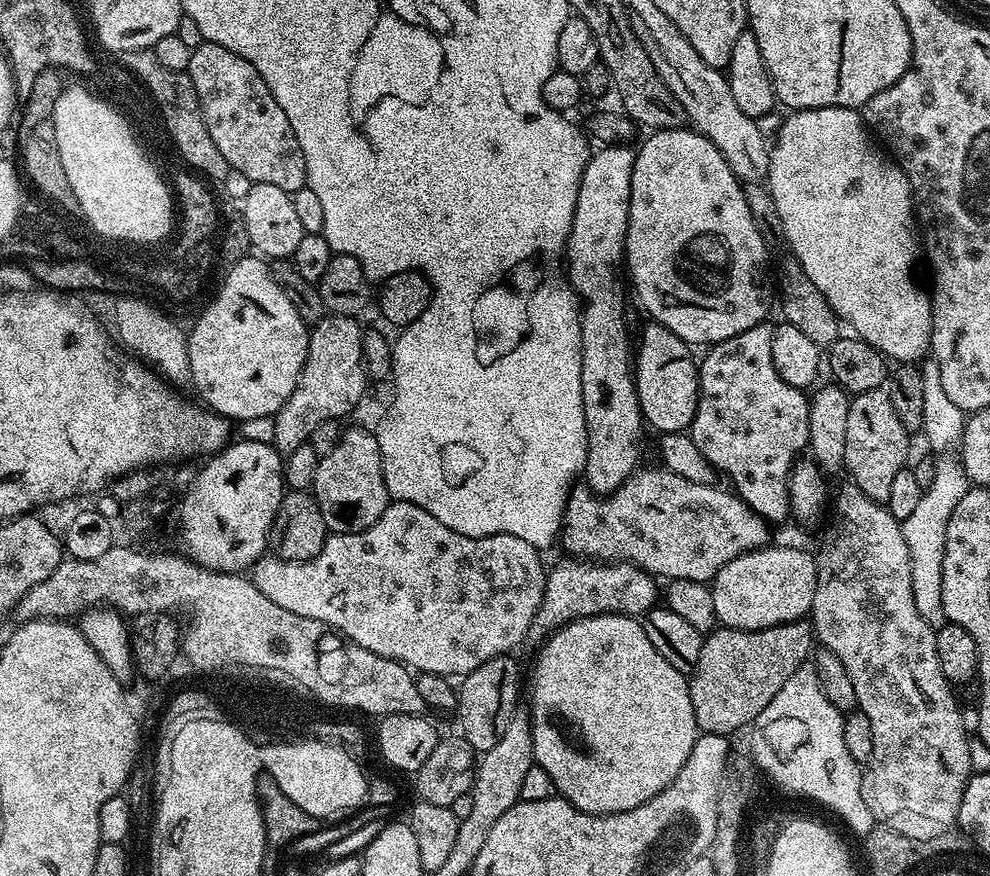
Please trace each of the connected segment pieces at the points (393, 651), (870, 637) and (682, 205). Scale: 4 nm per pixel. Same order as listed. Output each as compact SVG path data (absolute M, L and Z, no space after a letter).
M392 500L388 509L365 532L337 532L329 535L328 541L316 557L307 562L290 562L279 560L276 555L268 554L256 561L250 569L250 578L270 598L270 602L282 606L282 610L294 610L294 614L302 614L302 618L318 620L321 624L337 633L343 634L351 643L362 646L382 658L396 660L400 664L415 670L417 673L429 672L449 678L463 678L482 662L490 662L490 658L511 653L520 643L525 643L530 626L542 606L544 597L544 581L546 567L540 561L541 549L530 546L523 538L514 538L514 534L494 534L493 536L467 536L450 530L450 526L442 526L434 514L422 510L422 506L414 506L410 502Z
M845 482L840 489L835 489L834 503L830 508L830 523L828 533L824 536L824 545L820 552L815 553L816 558L816 589L814 602L810 613L810 623L814 629L814 636L823 647L838 654L838 662L846 666L846 674L850 674L850 682L854 686L856 695L856 708L867 714L870 718L870 730L874 734L874 754L868 761L868 777L864 782L864 796L868 805L875 809L876 816L883 817L888 824L895 825L901 832L911 836L936 835L939 826L952 820L954 814L962 806L962 794L966 790L968 780L974 775L972 768L972 744L968 741L968 728L964 725L964 716L956 705L956 696L953 685L942 674L942 666L938 666L938 646L936 645L936 628L918 614L918 606L914 602L914 582L912 581L912 567L910 566L910 550L906 546L906 538L900 529L901 521L897 520L881 501L862 494L859 486Z
M691 127L661 128L648 134L641 148L635 149L636 161L630 178L630 206L628 207L628 237L624 243L626 272L632 275L632 284L636 287L636 296L640 304L649 312L655 323L666 326L678 338L682 338L689 346L704 344L711 346L726 338L734 338L742 334L742 330L750 330L755 324L765 323L768 312L768 252L764 249L764 236L752 217L752 208L744 197L745 189L730 170L728 159L702 133Z

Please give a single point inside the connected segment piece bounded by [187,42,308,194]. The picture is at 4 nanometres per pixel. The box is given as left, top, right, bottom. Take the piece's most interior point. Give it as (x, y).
(251, 131)

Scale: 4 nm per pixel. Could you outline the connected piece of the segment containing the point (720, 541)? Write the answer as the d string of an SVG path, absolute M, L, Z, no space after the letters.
M655 466L656 468L644 468L632 473L626 482L622 482L622 486L618 486L618 490L614 490L609 496L597 496L592 489L587 486L573 487L568 494L568 505L564 508L564 522L562 525L562 544L564 540L564 548L568 551L567 555L572 558L587 558L593 562L623 562L626 564L636 564L644 572L648 572L654 577L669 580L703 580L710 582L718 574L718 570L722 570L722 566L726 566L726 562L730 562L734 558L738 558L743 552L752 552L756 548L763 548L769 543L768 528L769 521L763 520L758 513L746 506L746 502L741 500L739 496L731 491L723 492L722 489L716 488L712 484L699 484L698 482L690 482L690 478L682 478L678 474L669 472L663 466Z

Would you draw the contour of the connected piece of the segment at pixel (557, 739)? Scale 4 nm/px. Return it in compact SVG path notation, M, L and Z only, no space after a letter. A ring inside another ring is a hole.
M598 614L597 616L584 616L581 620L575 620L569 624L557 628L547 640L543 641L540 657L536 660L536 669L532 672L532 708L530 707L530 719L532 722L532 759L550 778L554 778L554 786L557 793L569 800L578 810L582 810L591 816L609 816L619 812L629 812L654 798L686 766L686 758L690 758L690 750L694 750L694 742L698 735L696 719L694 718L694 706L690 702L690 690L688 689L689 677L683 672L674 670L658 650L654 650L654 642L646 638L646 630L643 623L635 616L623 616L622 614Z

